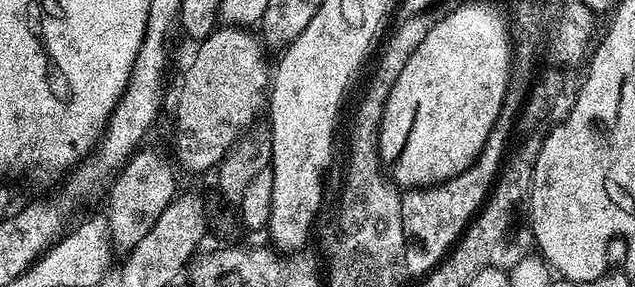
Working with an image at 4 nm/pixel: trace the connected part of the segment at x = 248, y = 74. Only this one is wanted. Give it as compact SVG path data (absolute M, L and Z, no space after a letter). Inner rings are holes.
M217 27L211 36L201 39L184 72L176 104L176 156L186 170L202 172L217 167L229 149L241 139L242 130L250 127L258 112L265 109L270 86L270 68L266 66L263 43L252 32L245 27Z

